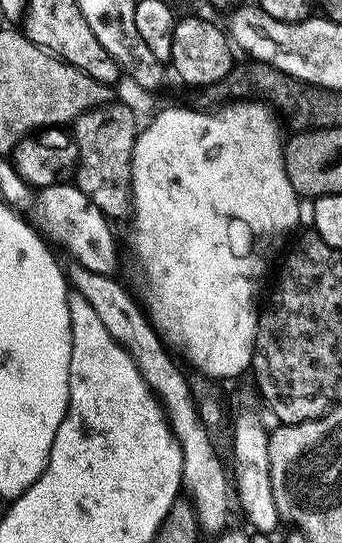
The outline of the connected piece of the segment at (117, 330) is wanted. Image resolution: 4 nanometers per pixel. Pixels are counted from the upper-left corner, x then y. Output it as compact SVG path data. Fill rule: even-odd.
M80 265L72 266L72 274L70 270L70 286L75 293L80 294L86 300L86 304L90 304L90 308L94 308L94 312L98 312L98 320L102 320L106 332L110 332L110 336L114 341L119 342L124 350L134 360L134 364L138 368L138 372L142 376L142 380L156 395L159 403L163 406L166 413L169 426L172 427L172 435L176 438L176 443L180 445L182 450L182 476L184 477L182 486L186 491L187 497L196 508L196 516L201 520L207 518L224 518L228 514L228 486L230 488L230 474L220 463L220 458L216 455L216 446L212 443L212 438L208 435L209 427L200 416L200 407L197 399L192 399L192 390L188 387L188 378L180 371L181 363L168 355L169 347L163 338L157 334L153 328L151 321L141 303L136 302L128 295L128 290L120 282L115 282L115 277L107 274L95 274L88 271L86 267Z

